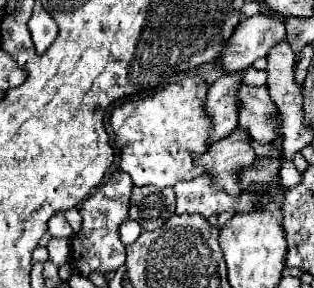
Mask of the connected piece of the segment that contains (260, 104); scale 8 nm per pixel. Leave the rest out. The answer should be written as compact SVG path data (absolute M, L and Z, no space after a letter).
M245 86L239 92L239 100L241 100L239 126L247 128L249 136L259 144L273 142L277 134L279 110L269 96L269 88Z

